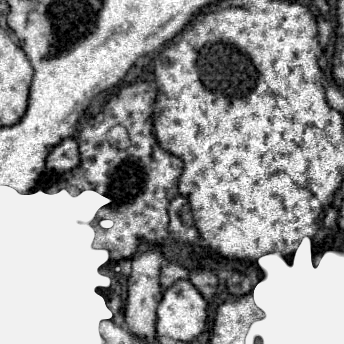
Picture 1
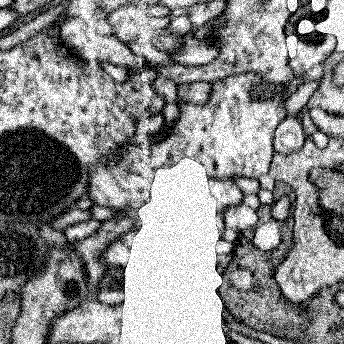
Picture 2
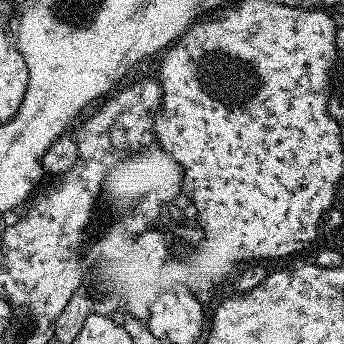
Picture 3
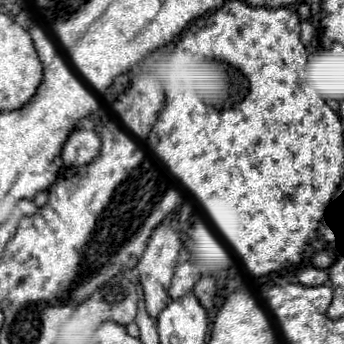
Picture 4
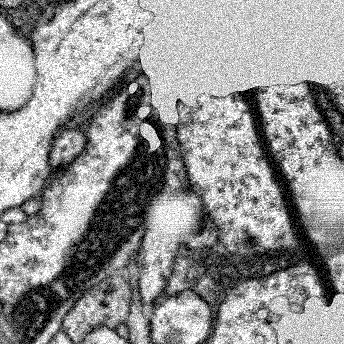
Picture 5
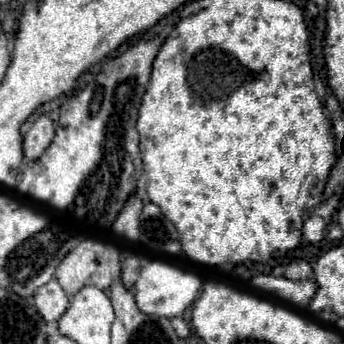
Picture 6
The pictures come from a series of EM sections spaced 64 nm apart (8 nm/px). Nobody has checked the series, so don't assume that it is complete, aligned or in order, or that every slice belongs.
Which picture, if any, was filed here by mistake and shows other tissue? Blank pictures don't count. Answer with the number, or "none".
2

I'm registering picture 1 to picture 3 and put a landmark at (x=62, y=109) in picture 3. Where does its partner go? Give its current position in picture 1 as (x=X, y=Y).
(x=64, y=109)

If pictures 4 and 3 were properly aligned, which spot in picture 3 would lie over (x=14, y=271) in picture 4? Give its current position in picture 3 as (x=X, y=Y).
(x=9, y=274)

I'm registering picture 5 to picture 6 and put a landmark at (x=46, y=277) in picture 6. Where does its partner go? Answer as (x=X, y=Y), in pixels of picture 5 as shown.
(x=54, y=329)

